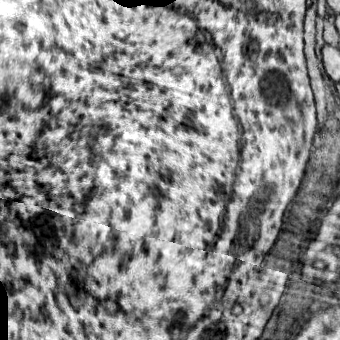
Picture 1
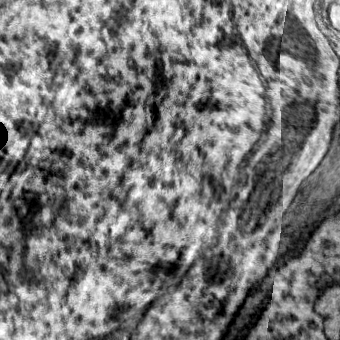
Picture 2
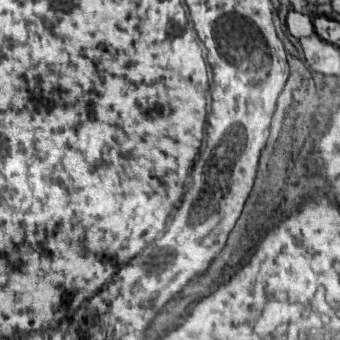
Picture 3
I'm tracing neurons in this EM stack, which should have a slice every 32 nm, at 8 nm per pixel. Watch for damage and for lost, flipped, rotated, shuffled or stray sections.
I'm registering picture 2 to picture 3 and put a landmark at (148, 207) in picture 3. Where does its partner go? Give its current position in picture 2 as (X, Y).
(198, 211)

